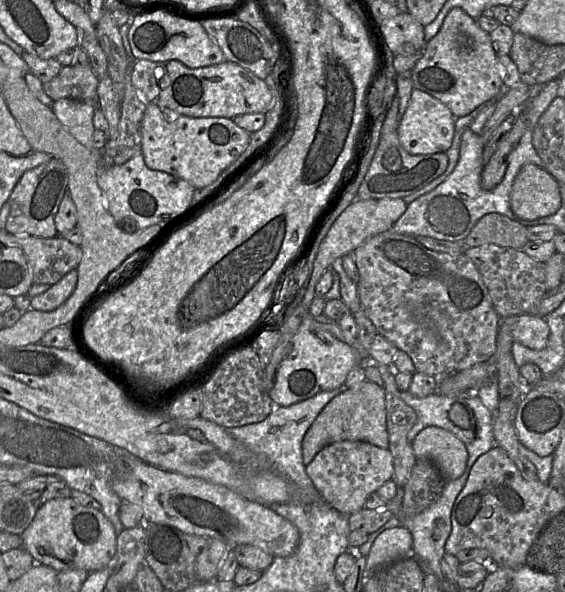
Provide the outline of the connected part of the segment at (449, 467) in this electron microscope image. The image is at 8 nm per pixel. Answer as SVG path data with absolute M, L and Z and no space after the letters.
M435 426L426 427L411 444L415 457L432 461L446 482L464 473L468 452L464 443L449 431Z

